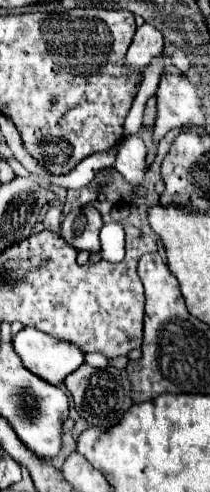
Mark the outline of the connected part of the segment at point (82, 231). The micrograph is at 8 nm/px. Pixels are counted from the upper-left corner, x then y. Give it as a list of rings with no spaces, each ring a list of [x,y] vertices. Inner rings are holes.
[[[75,209],[65,217],[61,225],[61,235],[75,249],[85,249],[95,253],[101,249],[99,243],[101,227],[103,221],[97,209]]]

